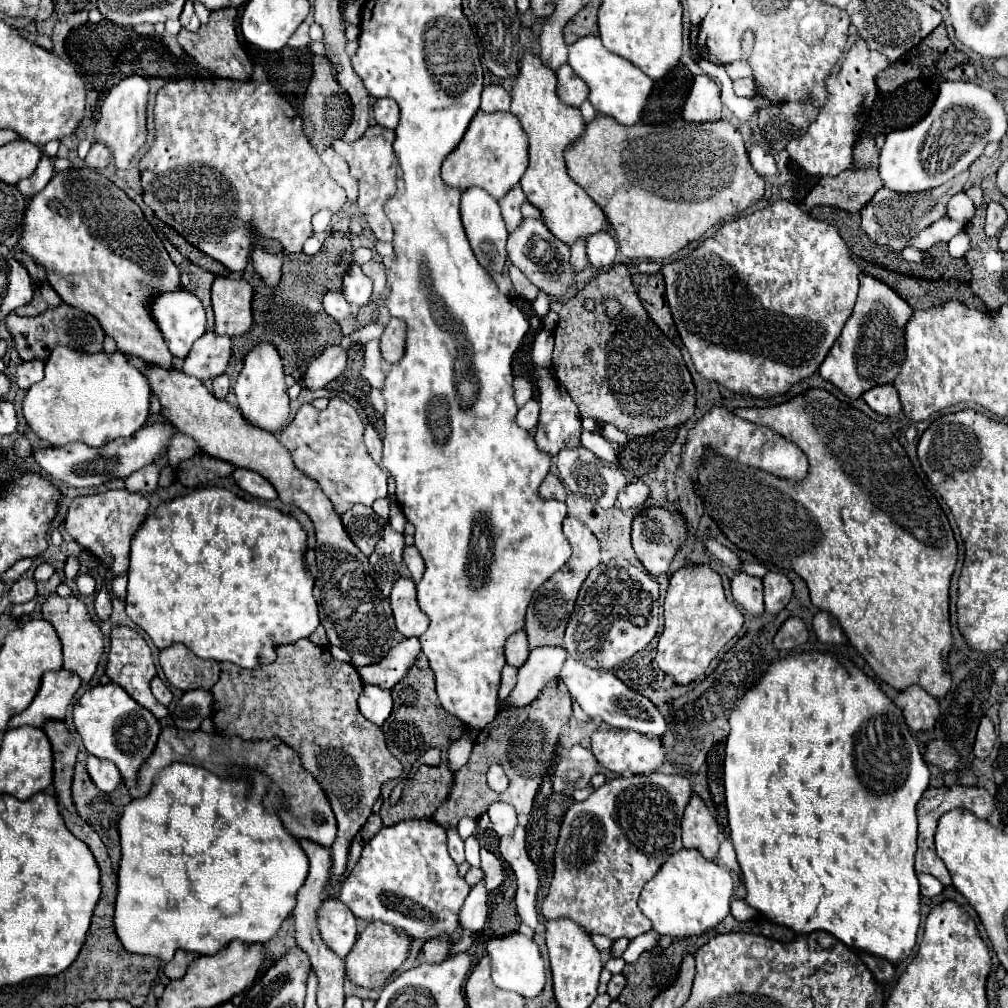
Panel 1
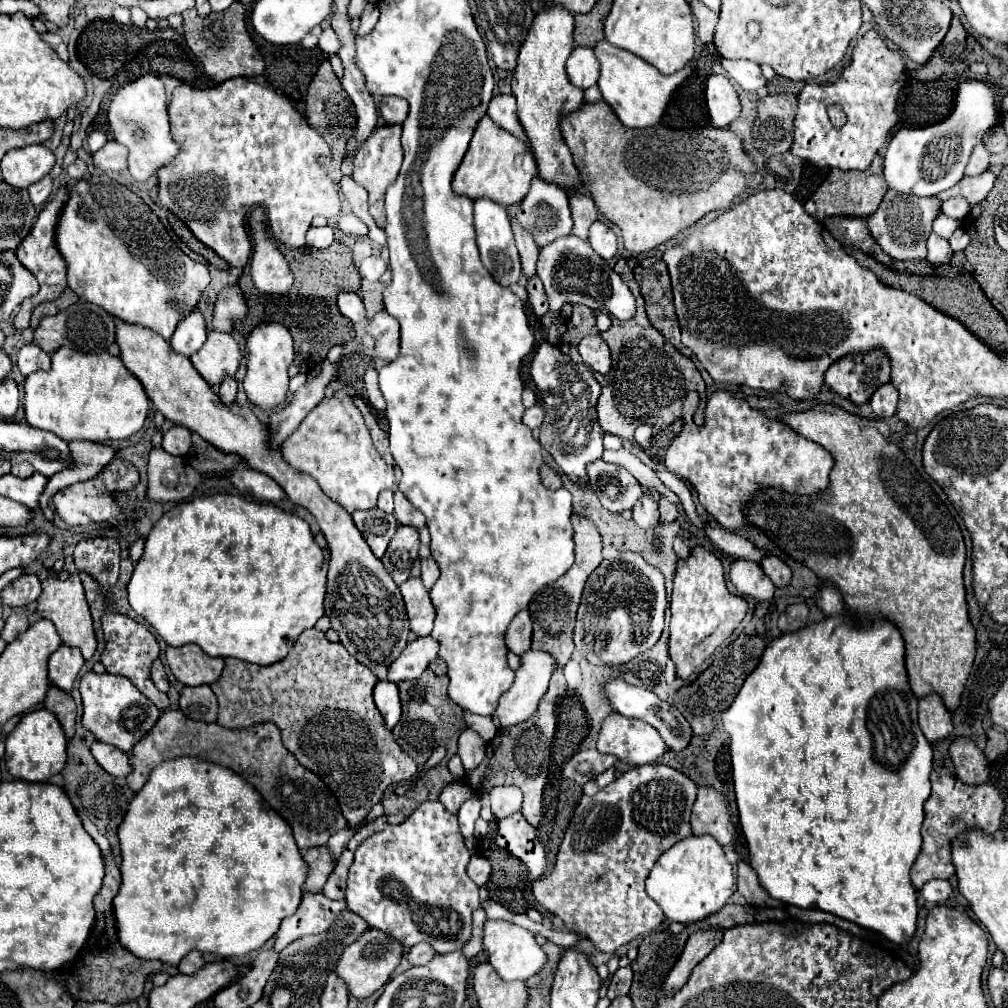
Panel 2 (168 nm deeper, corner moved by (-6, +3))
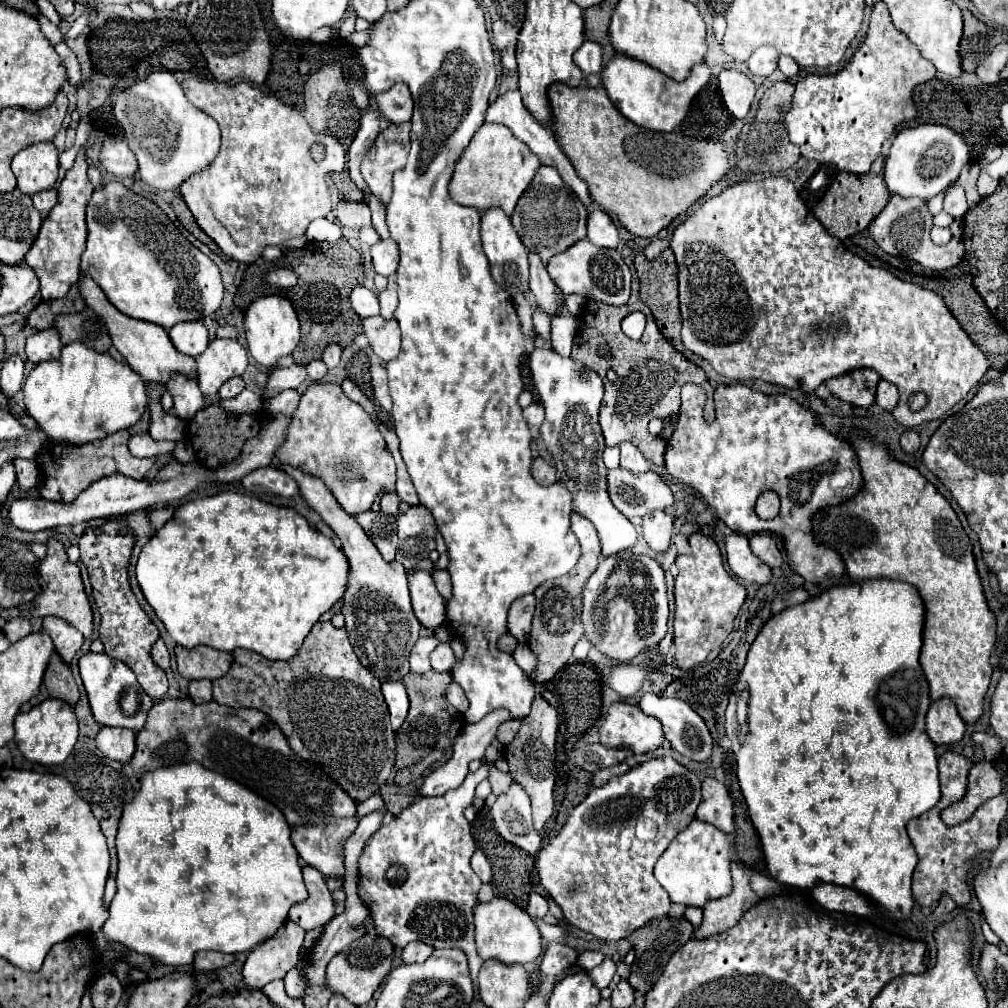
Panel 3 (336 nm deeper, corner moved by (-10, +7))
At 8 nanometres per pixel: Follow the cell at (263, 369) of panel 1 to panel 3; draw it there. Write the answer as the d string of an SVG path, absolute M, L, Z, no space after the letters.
M264 295L250 303L244 313L244 331L252 357L268 369L274 369L280 357L290 355L300 341L300 323L296 311L292 303L280 295Z

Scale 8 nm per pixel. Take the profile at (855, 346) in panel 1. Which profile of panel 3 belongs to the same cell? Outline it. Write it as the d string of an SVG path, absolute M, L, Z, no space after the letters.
M856 369L842 377L826 381L826 387L842 401L854 407L870 407L874 403L876 385L880 375L874 369Z

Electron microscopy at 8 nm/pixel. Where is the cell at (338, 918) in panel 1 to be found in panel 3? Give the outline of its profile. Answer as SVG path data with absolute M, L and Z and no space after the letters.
M304 865L302 873L304 873L306 889L308 889L308 899L302 903L296 903L290 909L290 919L294 919L304 931L310 931L332 919L334 901L326 887L324 875L320 875L318 869Z

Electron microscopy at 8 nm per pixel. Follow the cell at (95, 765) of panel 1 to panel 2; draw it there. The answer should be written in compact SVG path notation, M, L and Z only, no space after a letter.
M96 741L92 745L92 755L100 763L100 767L104 767L104 771L108 771L110 775L126 777L132 771L130 763L128 763L128 755L124 751L118 751L112 745Z

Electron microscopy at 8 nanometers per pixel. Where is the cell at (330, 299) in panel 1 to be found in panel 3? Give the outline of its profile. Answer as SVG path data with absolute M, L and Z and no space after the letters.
M358 285L352 289L350 295L350 303L354 307L354 311L364 319L364 317L374 317L380 315L380 305L378 305L378 297L374 291L366 289L364 285Z

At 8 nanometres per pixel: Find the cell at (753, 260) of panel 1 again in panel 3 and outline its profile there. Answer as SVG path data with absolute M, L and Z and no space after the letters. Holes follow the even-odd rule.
M768 177L762 181L742 181L734 187L722 191L718 197L708 199L702 203L682 225L676 227L670 243L676 261L678 261L678 281L680 281L680 311L682 311L682 343L692 353L706 359L716 373L742 381L742 379L764 379L768 383L778 383L786 389L800 389L806 393L812 393L818 385L822 385L830 377L840 377L844 373L850 373L854 369L870 367L874 369L882 379L894 383L900 391L898 407L894 409L892 417L904 425L904 427L916 427L920 423L932 421L942 417L948 409L952 409L960 399L968 395L968 391L982 379L982 375L988 371L990 363L986 355L972 343L972 339L962 331L960 323L954 319L954 315L948 311L946 303L930 289L918 287L914 283L900 281L892 273L868 265L862 257L850 253L842 241L832 237L822 223L810 213L803 199L800 197L794 183L788 177ZM924 391L928 395L928 405L922 411L910 411L908 397L912 393Z

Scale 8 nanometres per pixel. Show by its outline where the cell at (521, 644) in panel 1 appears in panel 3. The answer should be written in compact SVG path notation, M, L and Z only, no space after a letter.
M522 595L520 599L516 599L508 611L508 631L520 641L526 643L528 635L530 635L530 623L532 623L532 615L534 615L534 595Z

